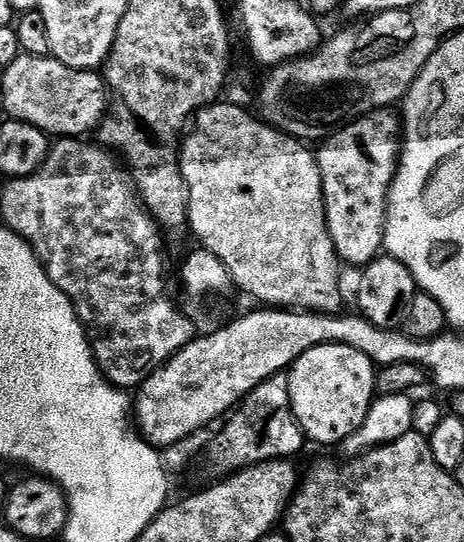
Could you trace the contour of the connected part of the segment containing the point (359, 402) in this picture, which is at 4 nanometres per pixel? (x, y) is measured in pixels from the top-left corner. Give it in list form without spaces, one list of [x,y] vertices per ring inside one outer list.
[[[340,342],[322,343],[307,350],[296,361],[291,376],[290,410],[300,421],[309,439],[324,446],[338,444],[338,426],[350,412],[369,413],[376,392],[378,366],[358,348]]]

